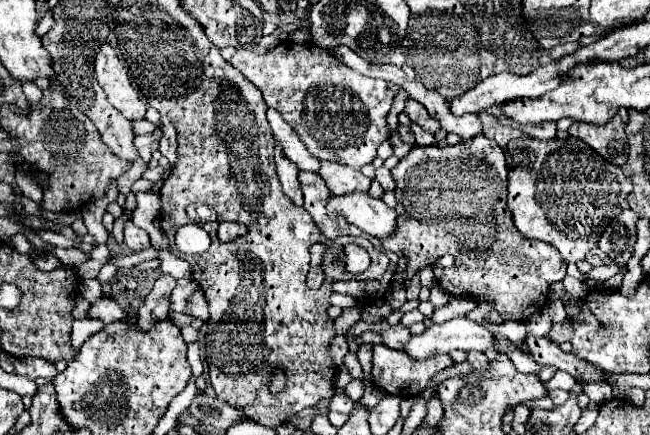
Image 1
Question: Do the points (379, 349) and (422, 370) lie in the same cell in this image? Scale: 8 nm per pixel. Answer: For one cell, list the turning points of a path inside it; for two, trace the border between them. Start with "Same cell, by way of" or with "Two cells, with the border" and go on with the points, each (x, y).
Same cell, by way of (406, 373)

